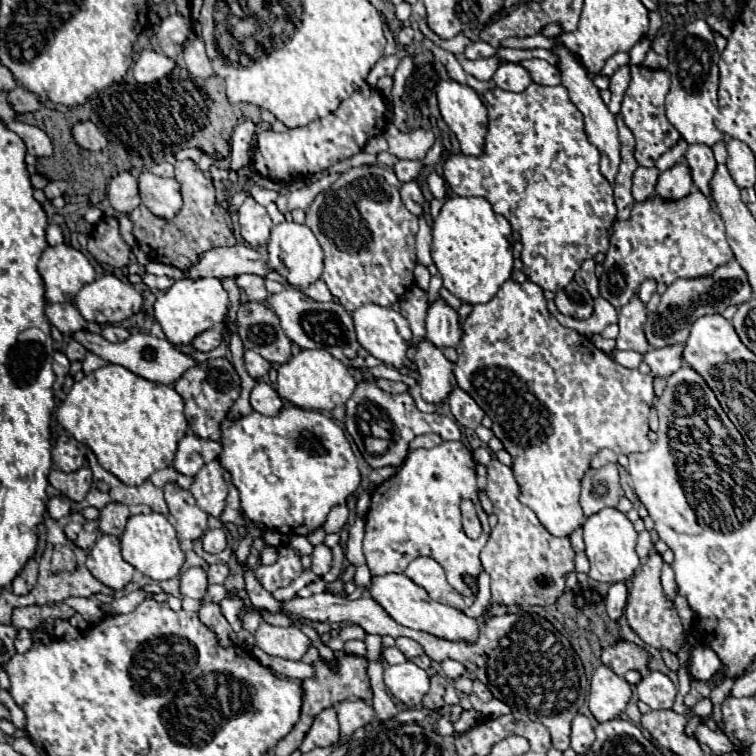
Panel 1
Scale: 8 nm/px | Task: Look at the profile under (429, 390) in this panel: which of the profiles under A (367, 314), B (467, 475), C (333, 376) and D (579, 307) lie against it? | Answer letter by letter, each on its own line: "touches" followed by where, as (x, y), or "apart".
A: touches (407, 352)
B: apart
C: apart
D: apart

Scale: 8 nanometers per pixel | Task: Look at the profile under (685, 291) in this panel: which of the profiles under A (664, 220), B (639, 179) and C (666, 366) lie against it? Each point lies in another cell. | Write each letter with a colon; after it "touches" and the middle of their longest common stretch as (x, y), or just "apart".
A: touches (700, 275)
B: apart
C: touches (668, 345)

